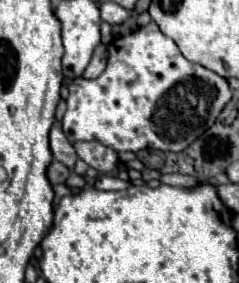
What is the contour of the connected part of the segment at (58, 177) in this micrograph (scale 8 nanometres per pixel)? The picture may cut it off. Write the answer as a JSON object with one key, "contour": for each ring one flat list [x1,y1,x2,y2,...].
{"contour":[[53,161,53,163,49,165,49,169,47,169,47,177,49,177,49,181,51,181,53,185,65,183,69,175,71,175,71,169,65,167,65,165,59,163,59,161]]}

